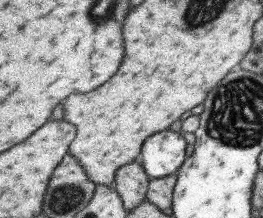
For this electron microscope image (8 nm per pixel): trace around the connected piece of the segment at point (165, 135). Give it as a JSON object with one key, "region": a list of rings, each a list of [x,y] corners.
{"region":[[[170,129],[148,136],[143,143],[139,163],[151,179],[173,175],[186,159],[187,143],[183,132]]]}

